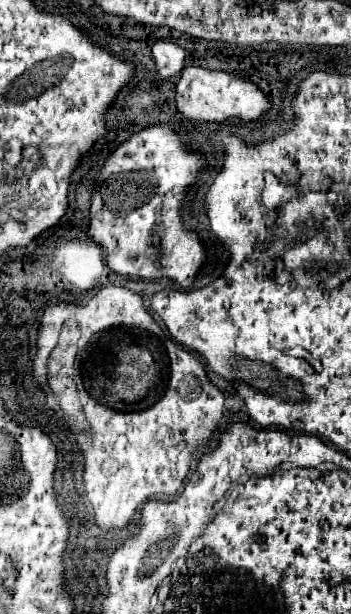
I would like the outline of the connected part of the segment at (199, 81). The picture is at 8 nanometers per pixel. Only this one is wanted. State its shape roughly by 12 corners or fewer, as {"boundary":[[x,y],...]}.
{"boundary":[[184,68],[176,108],[190,122],[258,120],[270,102],[228,72]]}

